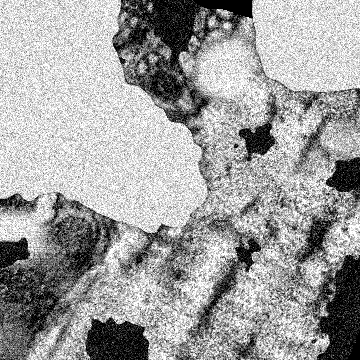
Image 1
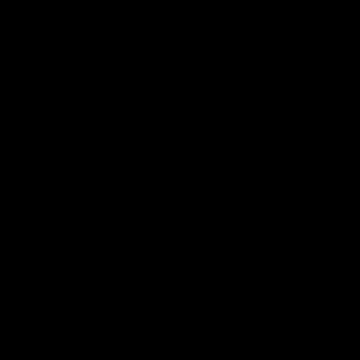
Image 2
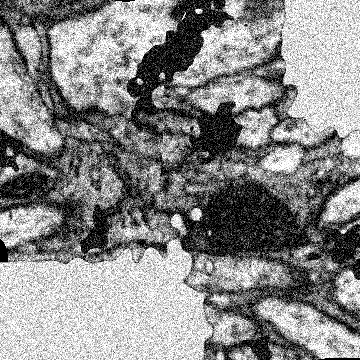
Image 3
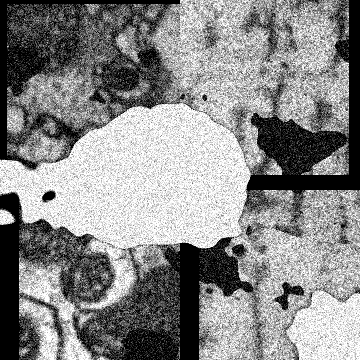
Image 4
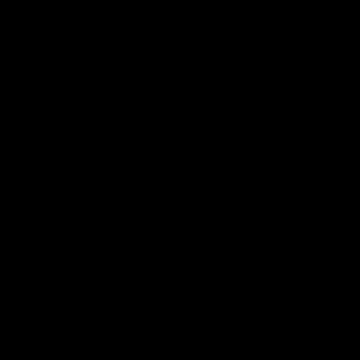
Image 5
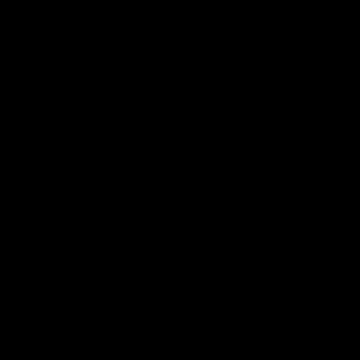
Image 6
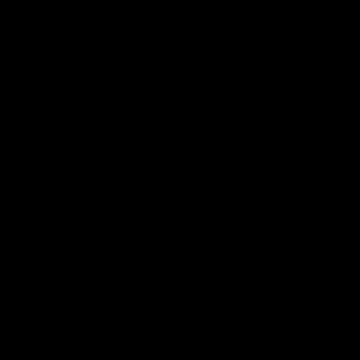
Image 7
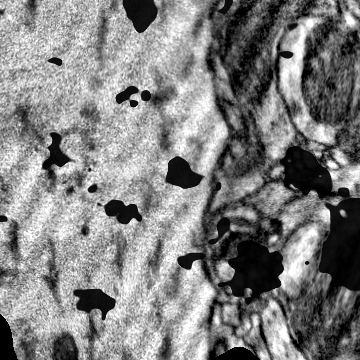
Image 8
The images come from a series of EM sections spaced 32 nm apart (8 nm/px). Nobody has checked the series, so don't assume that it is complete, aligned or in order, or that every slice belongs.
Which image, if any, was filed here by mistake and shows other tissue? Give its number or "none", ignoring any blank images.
3

